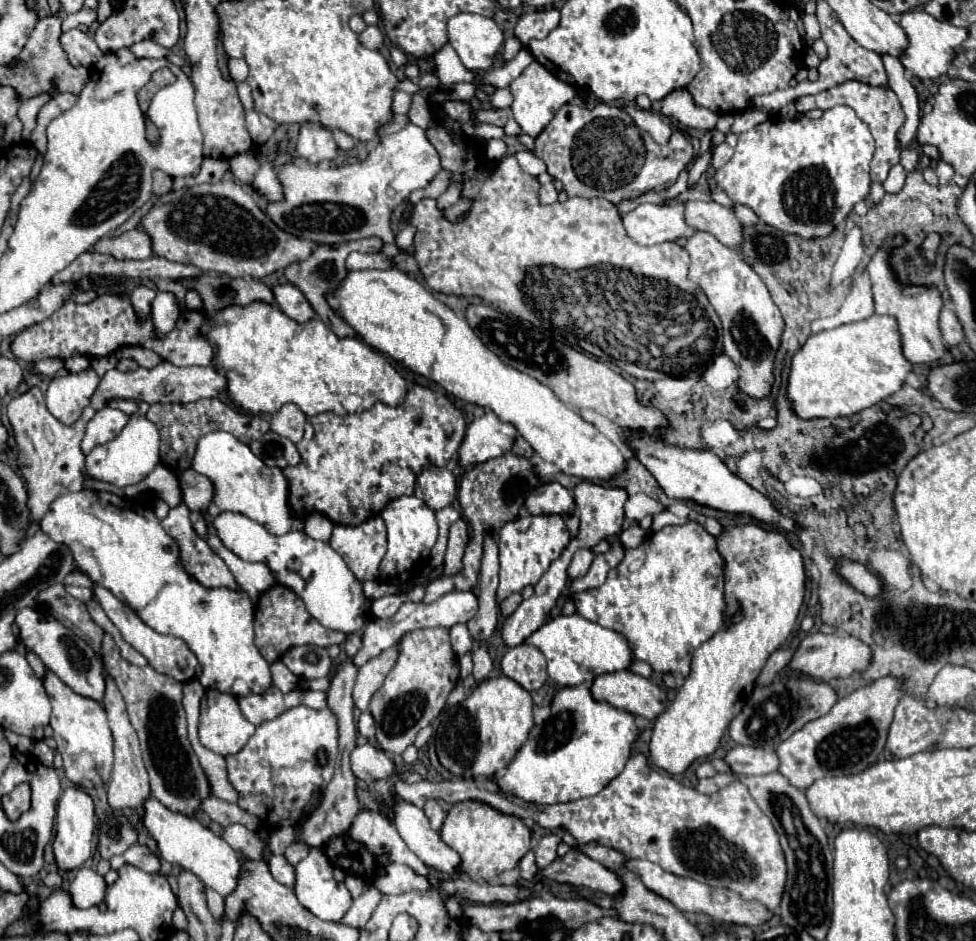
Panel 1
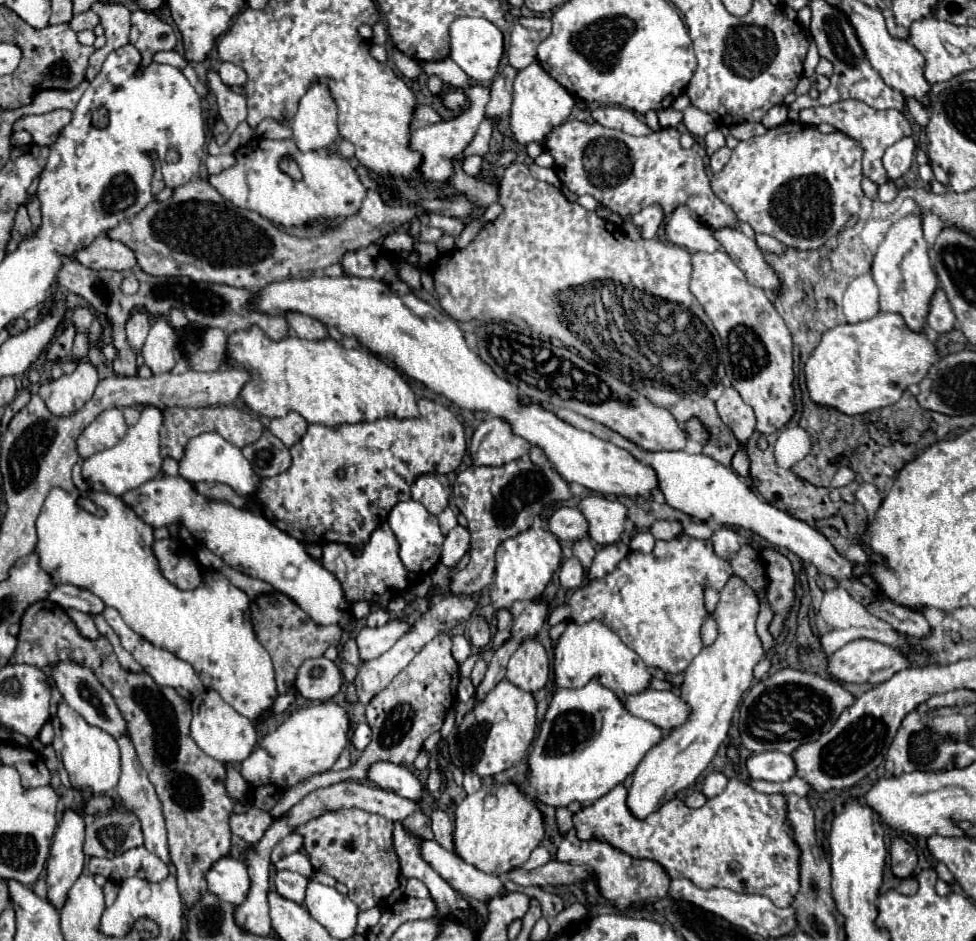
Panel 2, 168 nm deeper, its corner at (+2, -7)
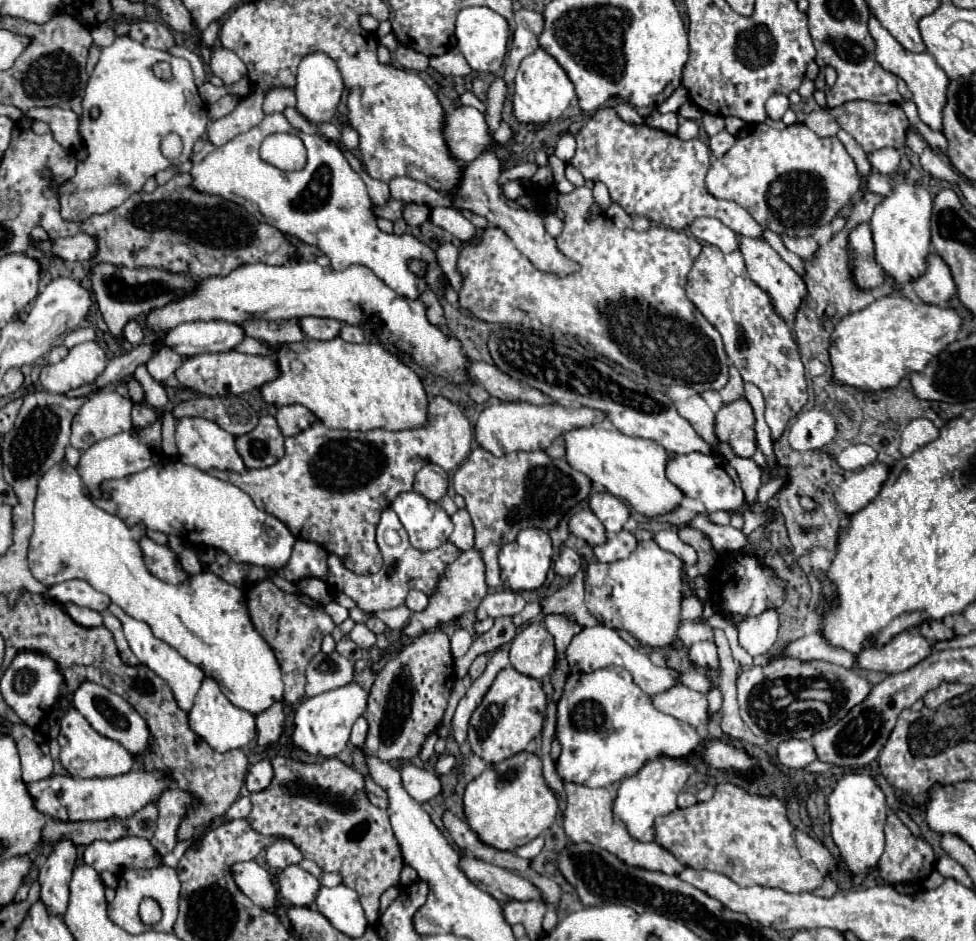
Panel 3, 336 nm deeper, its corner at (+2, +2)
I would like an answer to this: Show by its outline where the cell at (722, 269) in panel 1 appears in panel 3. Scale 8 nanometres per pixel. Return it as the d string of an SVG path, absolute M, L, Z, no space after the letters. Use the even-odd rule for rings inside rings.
M705 244L687 278L687 296L723 336L725 352L745 382L755 384L765 398L765 420L777 440L787 422L807 404L807 382L799 350L787 322L775 312L771 298L747 274L739 250L723 254Z

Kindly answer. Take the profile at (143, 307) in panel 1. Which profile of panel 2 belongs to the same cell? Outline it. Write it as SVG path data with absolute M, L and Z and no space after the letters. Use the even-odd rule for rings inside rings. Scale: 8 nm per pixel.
M133 313L131 319L127 321L127 341L131 345L131 349L137 355L137 365L143 367L143 357L141 357L141 347L145 343L145 337L149 333L149 321L145 313Z

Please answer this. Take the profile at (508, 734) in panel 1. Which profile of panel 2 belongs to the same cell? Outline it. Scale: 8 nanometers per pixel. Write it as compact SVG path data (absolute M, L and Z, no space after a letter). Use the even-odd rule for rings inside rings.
M503 679L501 683L495 685L495 689L487 693L487 697L479 705L475 705L475 709L465 715L459 728L460 731L464 731L473 725L477 725L477 729L485 729L487 733L481 757L473 767L473 771L479 777L493 777L505 769L511 769L517 761L525 757L537 731L537 703L531 693L521 691L517 689L517 685Z

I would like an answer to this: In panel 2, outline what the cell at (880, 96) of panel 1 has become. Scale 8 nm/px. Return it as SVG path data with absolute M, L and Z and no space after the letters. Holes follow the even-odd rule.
M849 99L849 101L839 101L833 103L829 107L811 107L811 109L803 109L799 113L799 119L803 125L819 125L819 123L829 123L833 125L837 131L845 133L847 137L853 137L861 149L863 149L863 175L867 175L873 183L883 185L887 183L885 177L885 169L881 163L881 157L885 153L885 149L897 141L901 141L903 137L911 135L911 125L905 119L905 115L897 109L885 109L885 111L877 111L869 105L865 105L863 101L857 99Z

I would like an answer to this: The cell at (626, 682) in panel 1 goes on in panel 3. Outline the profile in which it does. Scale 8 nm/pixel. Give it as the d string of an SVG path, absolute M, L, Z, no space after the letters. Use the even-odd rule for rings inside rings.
M673 686L661 694L651 696L653 706L669 716L691 726L705 726L709 722L705 694L689 690L687 686Z

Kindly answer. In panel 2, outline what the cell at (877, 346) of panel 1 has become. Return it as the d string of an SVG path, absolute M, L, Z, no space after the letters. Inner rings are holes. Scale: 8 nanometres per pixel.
M879 311L869 321L843 323L839 327L829 329L827 333L823 333L819 347L813 351L813 355L809 357L809 361L805 365L805 377L807 377L809 395L815 403L835 407L847 415L857 415L857 413L867 413L867 411L897 403L899 397L903 395L903 391L909 385L919 383L937 359L939 359L937 345L933 341L929 341L925 331L919 331L919 333L911 331L905 325L901 315Z

